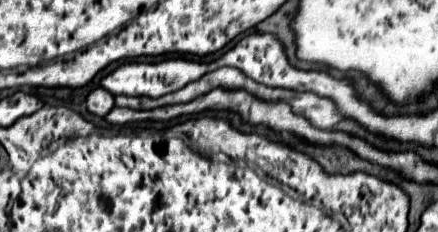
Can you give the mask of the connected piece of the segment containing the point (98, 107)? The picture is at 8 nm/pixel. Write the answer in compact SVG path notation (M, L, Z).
M95 88L89 96L87 96L87 108L89 112L105 118L111 108L115 106L115 96L111 92L107 92L105 88Z

